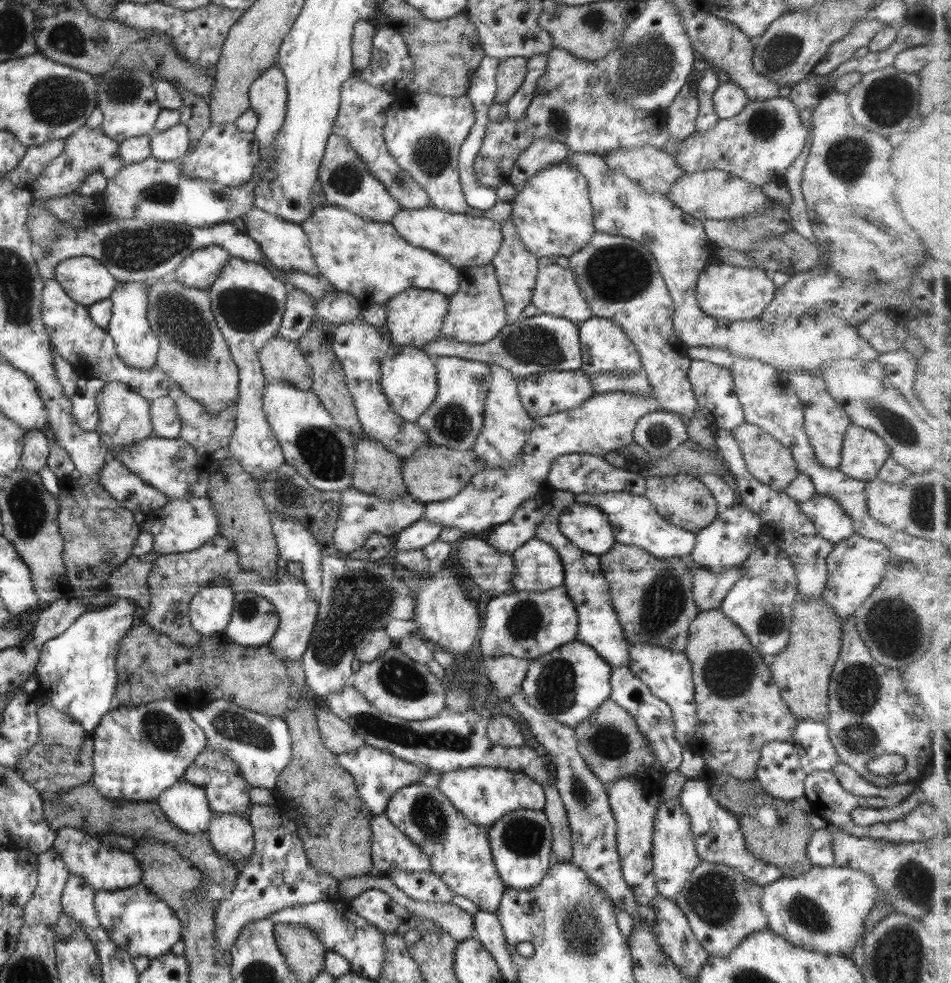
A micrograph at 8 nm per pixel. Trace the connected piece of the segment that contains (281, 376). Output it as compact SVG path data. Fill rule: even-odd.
M272 337L258 354L265 380L286 380L298 390L310 391L312 368L298 349L297 341Z

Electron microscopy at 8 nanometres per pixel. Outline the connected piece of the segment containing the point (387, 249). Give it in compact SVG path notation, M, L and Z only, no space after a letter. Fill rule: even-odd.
M326 204L324 207L312 210L310 216L299 225L308 235L311 253L322 277L336 291L347 292L354 296L364 308L374 304L384 305L390 301L390 298L409 289L432 290L448 298L460 289L461 270L454 268L447 260L430 250L412 246L400 236L391 223L370 222L349 210Z

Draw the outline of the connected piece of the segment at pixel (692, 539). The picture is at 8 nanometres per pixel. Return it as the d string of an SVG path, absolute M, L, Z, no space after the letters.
M625 492L577 494L575 500L580 504L597 506L609 518L616 543L637 546L656 558L680 557L688 560L696 544L696 533L684 530L674 523L666 522L644 495Z

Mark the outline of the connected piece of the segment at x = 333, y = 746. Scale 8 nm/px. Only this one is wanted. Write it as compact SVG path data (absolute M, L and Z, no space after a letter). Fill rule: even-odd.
M315 706L314 711L323 743L335 755L354 752L365 745L365 740L330 709Z

